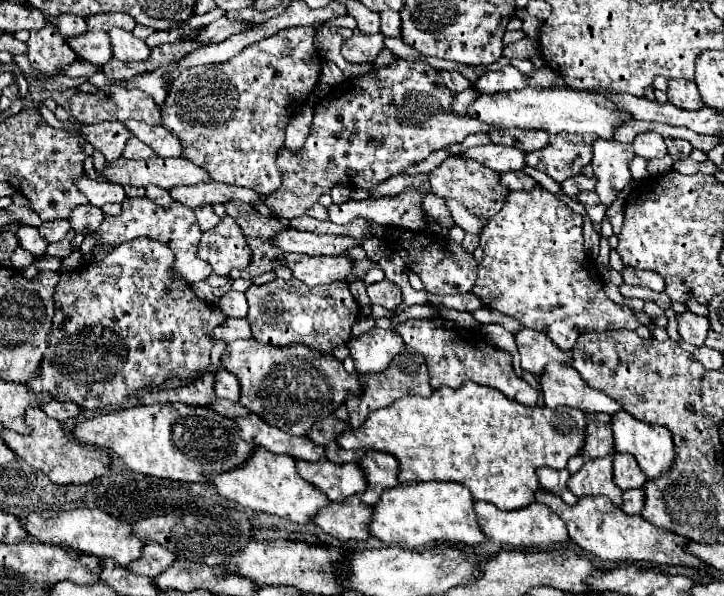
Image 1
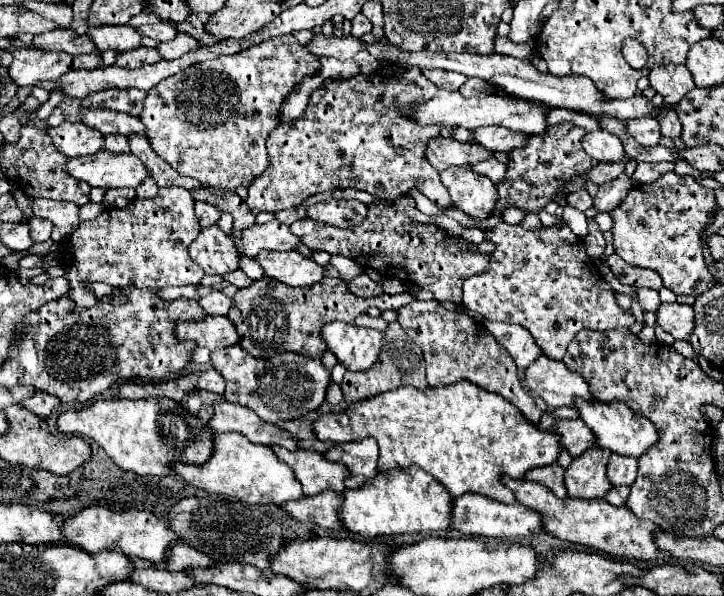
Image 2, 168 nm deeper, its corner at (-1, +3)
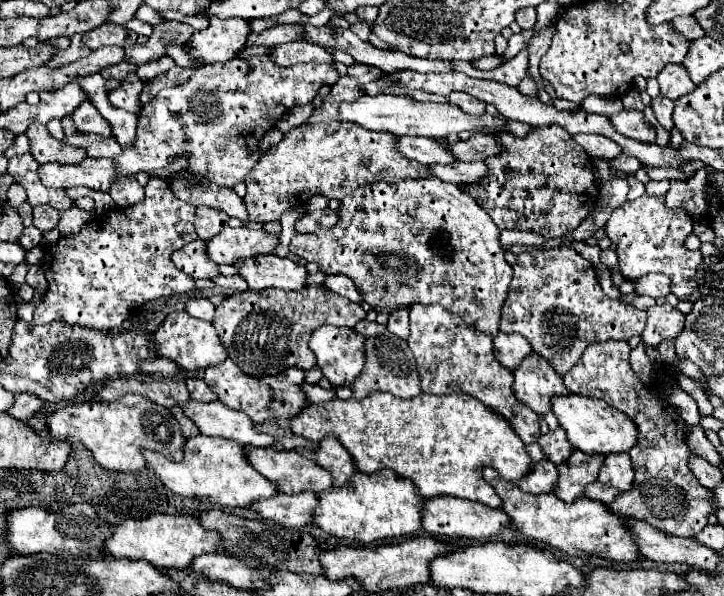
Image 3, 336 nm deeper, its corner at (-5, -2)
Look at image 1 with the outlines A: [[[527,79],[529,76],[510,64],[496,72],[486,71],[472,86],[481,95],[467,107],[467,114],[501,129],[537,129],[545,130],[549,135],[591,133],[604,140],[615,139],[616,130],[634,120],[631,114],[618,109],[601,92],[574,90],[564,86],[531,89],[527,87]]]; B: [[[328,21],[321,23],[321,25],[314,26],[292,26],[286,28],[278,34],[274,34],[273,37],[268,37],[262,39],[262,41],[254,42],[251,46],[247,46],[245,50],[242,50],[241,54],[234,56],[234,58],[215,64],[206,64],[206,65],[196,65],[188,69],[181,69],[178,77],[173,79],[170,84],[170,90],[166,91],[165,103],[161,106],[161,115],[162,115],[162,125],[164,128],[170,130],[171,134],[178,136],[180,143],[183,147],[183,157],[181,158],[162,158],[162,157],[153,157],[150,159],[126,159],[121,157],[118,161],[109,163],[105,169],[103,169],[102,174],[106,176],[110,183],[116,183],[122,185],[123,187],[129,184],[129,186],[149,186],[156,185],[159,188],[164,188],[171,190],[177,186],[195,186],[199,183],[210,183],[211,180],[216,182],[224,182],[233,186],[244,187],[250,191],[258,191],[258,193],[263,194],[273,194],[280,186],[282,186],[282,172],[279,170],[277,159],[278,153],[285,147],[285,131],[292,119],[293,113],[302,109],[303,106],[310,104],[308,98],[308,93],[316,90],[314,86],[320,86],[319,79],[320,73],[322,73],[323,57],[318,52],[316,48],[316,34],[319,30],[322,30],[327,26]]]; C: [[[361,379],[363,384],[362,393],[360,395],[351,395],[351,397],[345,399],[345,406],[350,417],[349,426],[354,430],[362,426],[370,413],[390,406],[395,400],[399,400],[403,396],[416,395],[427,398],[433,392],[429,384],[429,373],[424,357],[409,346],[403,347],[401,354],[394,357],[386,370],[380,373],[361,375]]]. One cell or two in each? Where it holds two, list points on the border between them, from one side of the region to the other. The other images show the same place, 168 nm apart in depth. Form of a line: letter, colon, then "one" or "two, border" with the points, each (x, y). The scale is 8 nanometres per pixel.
A: two, border (526, 87), (507, 92), (481, 94)
B: two, border (183, 157), (201, 166), (212, 179)
C: one

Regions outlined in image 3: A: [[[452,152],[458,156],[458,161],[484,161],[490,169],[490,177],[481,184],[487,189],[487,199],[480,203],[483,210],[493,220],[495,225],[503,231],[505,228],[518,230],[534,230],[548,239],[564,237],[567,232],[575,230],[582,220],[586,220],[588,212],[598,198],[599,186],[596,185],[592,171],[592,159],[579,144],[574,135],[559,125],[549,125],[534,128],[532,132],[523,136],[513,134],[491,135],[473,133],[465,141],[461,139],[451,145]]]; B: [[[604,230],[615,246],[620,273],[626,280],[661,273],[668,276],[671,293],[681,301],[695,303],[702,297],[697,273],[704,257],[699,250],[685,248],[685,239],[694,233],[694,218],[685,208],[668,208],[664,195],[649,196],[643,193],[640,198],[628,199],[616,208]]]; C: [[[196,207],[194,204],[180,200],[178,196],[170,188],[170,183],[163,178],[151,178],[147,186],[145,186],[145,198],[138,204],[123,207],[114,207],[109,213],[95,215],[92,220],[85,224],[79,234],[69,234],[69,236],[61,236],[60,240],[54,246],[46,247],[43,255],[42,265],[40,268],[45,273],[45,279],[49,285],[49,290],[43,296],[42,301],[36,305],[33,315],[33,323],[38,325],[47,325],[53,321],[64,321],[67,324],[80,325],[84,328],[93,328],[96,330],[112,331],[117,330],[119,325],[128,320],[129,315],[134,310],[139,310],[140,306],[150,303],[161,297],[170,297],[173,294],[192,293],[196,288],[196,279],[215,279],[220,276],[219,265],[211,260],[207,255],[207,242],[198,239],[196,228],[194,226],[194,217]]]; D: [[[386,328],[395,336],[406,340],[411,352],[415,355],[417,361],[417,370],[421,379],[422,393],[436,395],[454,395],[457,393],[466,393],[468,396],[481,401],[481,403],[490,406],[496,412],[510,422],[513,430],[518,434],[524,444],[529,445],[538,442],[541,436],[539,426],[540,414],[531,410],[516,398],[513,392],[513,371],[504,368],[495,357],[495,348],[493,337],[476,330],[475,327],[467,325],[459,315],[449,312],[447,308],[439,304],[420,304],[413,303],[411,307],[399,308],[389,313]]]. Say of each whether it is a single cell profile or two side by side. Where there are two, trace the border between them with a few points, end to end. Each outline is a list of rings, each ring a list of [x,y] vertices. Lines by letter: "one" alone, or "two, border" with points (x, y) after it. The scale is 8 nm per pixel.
A: two, border (497, 136), (496, 138), (504, 150), (499, 155), (489, 155), (484, 161)
B: one
C: two, border (197, 239), (195, 238), (183, 245), (171, 256), (173, 262), (182, 271), (195, 279)
D: two, border (408, 309), (409, 334), (406, 340)

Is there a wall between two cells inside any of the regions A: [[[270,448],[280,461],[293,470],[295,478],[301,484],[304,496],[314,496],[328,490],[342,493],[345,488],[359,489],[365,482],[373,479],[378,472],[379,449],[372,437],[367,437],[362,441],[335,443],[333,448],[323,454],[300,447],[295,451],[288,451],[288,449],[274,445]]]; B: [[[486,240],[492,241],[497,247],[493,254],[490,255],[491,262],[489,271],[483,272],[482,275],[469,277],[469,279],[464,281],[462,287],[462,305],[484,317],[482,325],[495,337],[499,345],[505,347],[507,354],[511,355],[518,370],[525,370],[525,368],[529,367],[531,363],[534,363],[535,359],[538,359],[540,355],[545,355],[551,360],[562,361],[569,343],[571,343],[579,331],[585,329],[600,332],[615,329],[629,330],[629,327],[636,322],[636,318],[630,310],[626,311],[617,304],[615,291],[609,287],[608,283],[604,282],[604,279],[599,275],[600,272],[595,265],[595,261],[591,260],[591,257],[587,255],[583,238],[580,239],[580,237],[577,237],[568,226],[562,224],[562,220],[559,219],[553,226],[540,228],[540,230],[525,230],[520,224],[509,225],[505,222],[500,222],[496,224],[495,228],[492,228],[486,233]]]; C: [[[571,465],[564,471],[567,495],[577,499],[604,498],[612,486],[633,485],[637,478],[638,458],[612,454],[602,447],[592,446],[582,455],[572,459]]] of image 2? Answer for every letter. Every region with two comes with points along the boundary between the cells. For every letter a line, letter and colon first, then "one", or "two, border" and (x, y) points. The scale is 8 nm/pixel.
A: two, border (323, 454), (328, 460), (340, 462), (346, 468), (347, 475), (343, 482), (346, 487)
B: two, border (484, 320), (509, 322), (522, 326), (530, 334), (542, 354)
C: two, border (611, 453), (606, 462), (605, 470), (606, 478), (611, 486)

